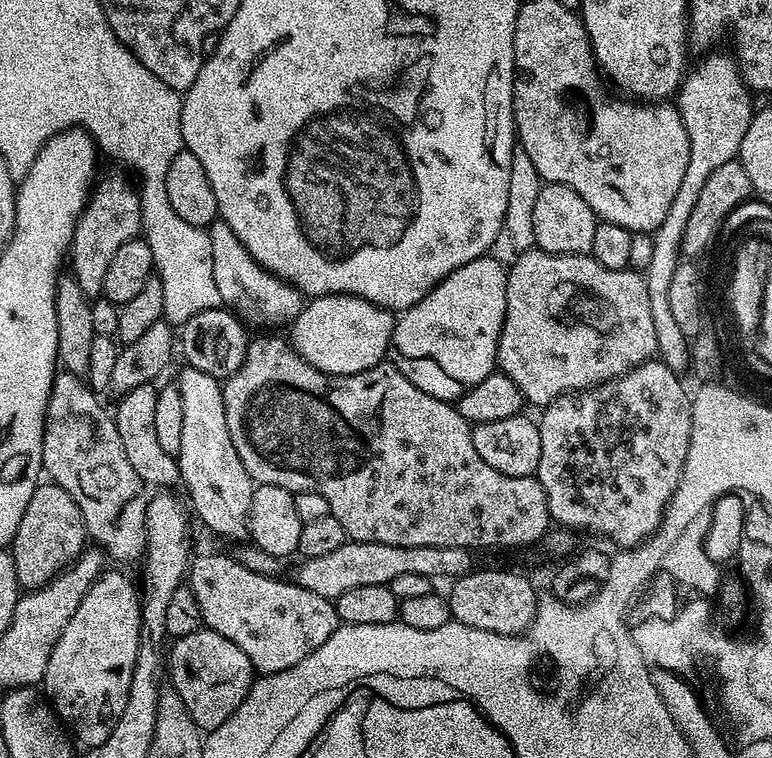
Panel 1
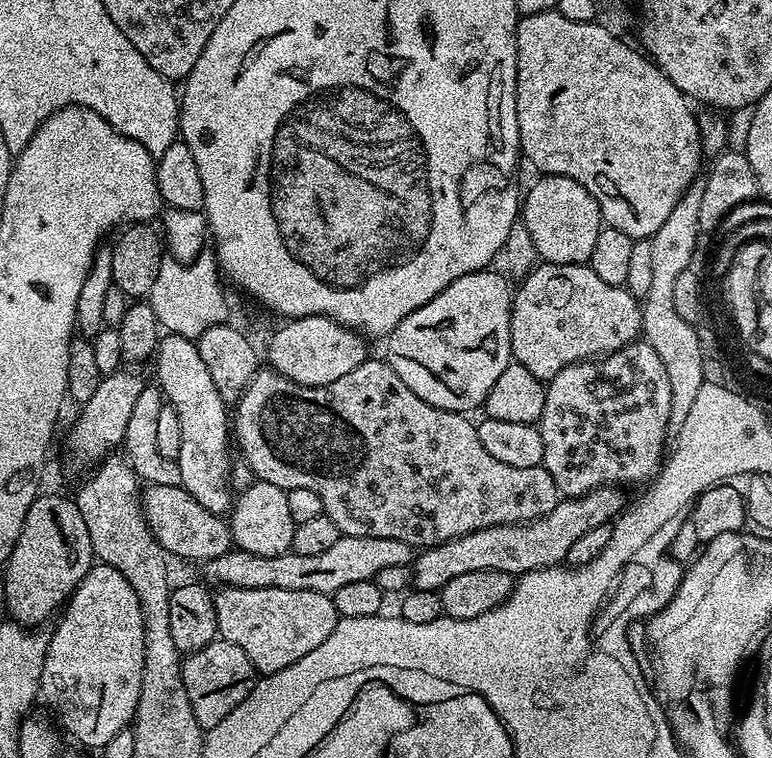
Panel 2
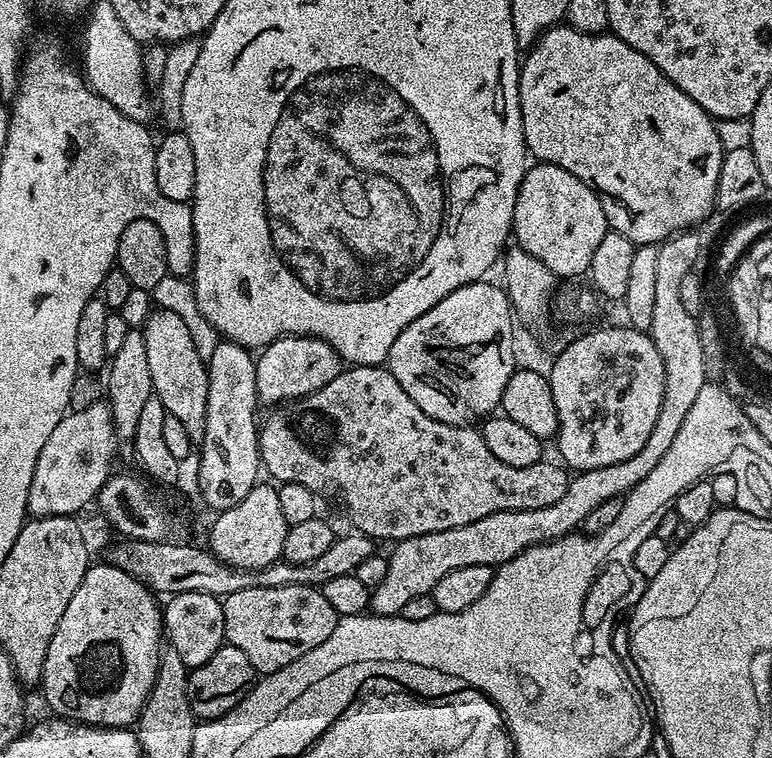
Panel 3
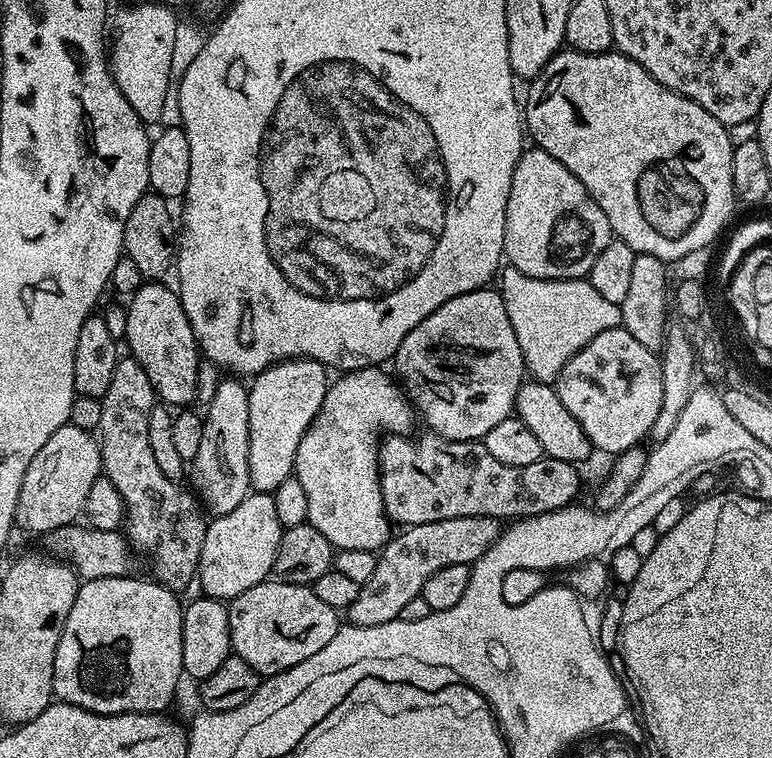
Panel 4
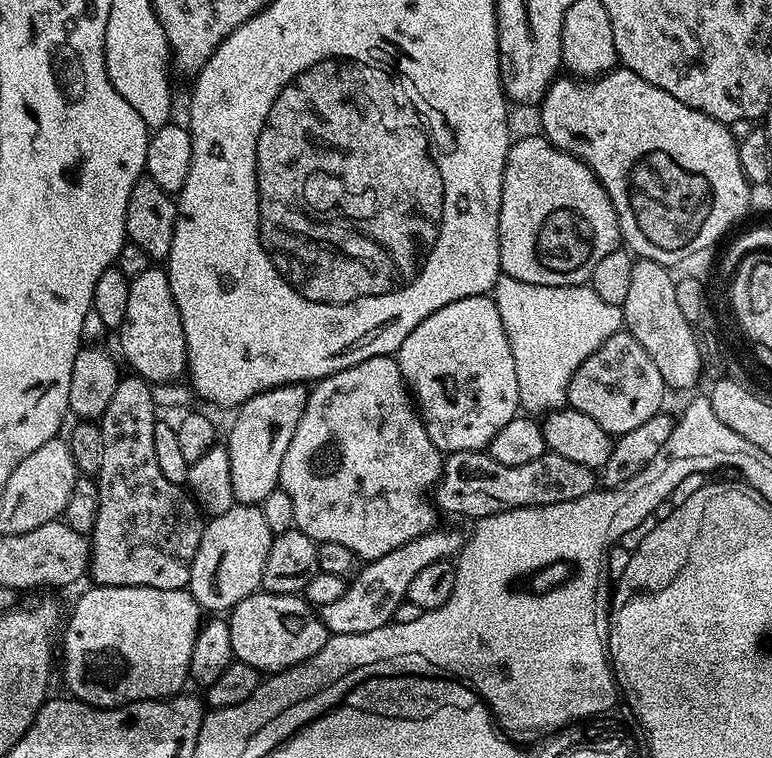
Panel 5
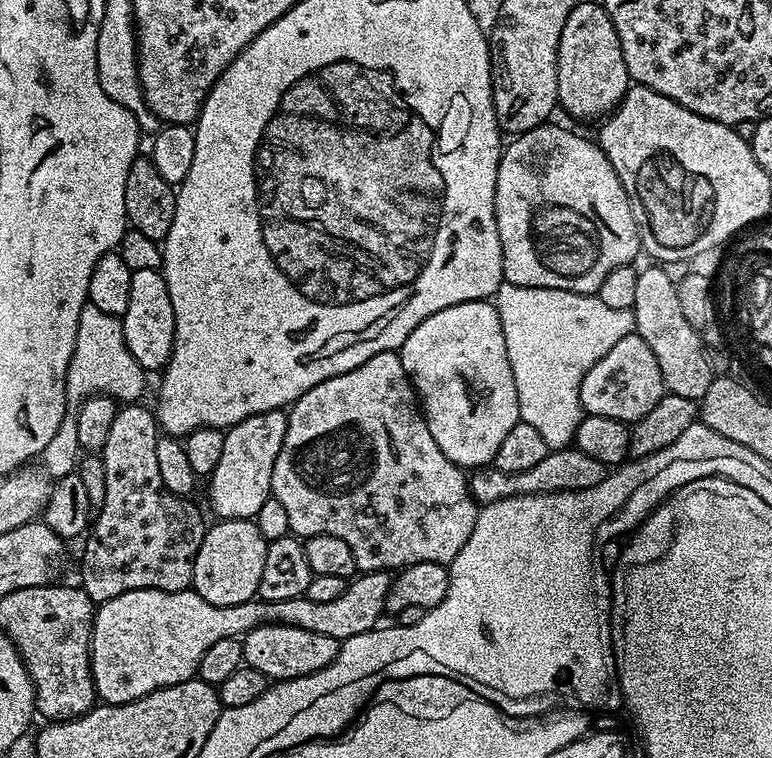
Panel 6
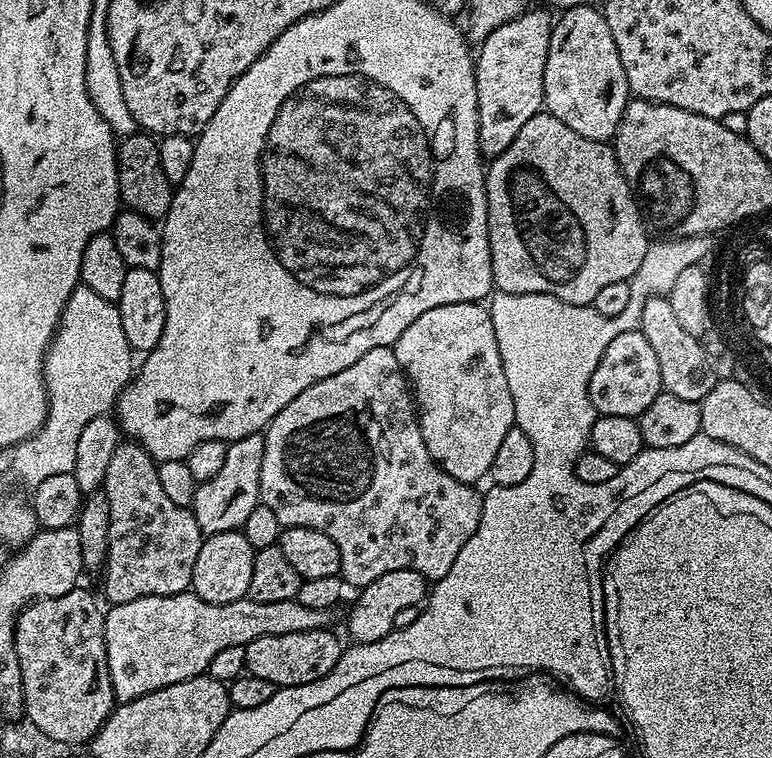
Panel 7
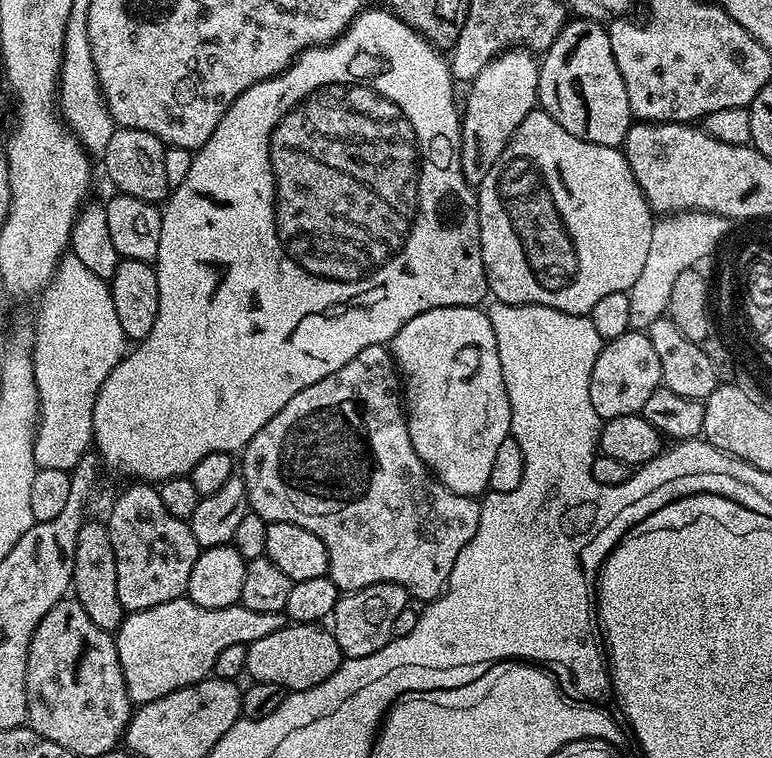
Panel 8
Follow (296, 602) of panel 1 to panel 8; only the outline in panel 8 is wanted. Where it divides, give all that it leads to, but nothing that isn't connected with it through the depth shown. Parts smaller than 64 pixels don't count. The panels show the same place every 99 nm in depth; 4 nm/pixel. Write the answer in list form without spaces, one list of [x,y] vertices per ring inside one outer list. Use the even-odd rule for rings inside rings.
[[[285,623],[284,627],[248,644],[246,672],[253,681],[274,682],[288,692],[318,686],[338,670],[342,653],[331,631],[320,624]]]

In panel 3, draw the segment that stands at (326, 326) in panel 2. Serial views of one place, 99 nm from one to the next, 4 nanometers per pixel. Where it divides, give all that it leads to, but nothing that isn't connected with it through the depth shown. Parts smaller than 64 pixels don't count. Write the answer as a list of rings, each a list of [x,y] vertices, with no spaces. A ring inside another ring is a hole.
[[[280,336],[272,344],[267,344],[255,357],[257,370],[257,394],[259,403],[266,406],[280,406],[289,400],[300,400],[311,392],[322,390],[326,382],[334,382],[334,378],[342,371],[340,355],[317,336]]]

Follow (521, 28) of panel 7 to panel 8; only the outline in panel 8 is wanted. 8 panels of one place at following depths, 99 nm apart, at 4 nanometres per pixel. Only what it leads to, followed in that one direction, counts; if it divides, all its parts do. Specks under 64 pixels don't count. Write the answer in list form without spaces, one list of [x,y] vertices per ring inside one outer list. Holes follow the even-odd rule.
[[[509,50],[489,62],[482,70],[482,74],[478,74],[470,81],[469,88],[472,89],[469,90],[468,97],[465,100],[463,97],[462,100],[458,141],[460,166],[465,177],[471,178],[472,175],[475,177],[479,164],[481,173],[488,172],[511,140],[522,118],[537,107],[539,73],[540,65],[531,51]]]

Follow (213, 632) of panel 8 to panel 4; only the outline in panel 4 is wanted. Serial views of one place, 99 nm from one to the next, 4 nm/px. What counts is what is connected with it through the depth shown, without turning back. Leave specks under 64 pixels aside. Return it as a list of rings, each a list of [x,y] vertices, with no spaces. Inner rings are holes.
[[[463,516],[446,518],[442,522],[414,524],[397,531],[383,548],[379,549],[374,574],[360,585],[358,598],[346,610],[348,624],[354,626],[382,626],[400,619],[406,602],[423,593],[426,582],[442,566],[473,565],[500,536],[501,521],[492,516]],[[135,575],[115,576],[114,578],[98,578],[86,580],[81,583],[78,594],[74,598],[74,606],[70,606],[70,618],[66,618],[66,626],[62,630],[62,638],[58,642],[58,650],[54,654],[54,686],[52,691],[57,701],[65,704],[73,704],[79,708],[85,708],[91,712],[97,712],[100,716],[117,716],[123,712],[159,712],[176,696],[176,687],[184,676],[182,666],[182,618],[184,610],[182,600],[179,600],[173,589],[164,587],[155,579],[135,580]]]

